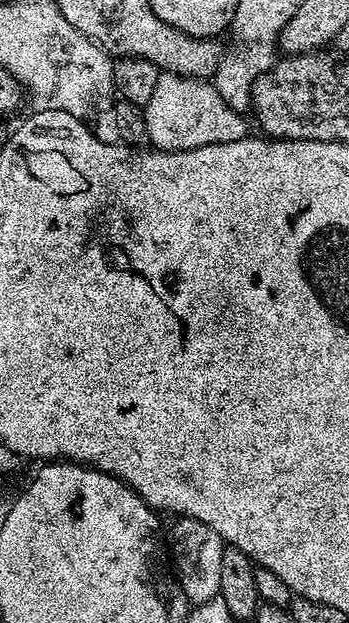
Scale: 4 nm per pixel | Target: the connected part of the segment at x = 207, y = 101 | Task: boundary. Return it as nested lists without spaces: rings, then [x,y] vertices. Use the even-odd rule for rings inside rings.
[[[161,73],[156,79],[156,87],[142,112],[152,120],[172,122],[178,126],[150,126],[146,134],[157,151],[183,152],[200,146],[216,145],[220,142],[242,140],[248,134],[246,119],[241,113],[228,107],[211,81]]]

